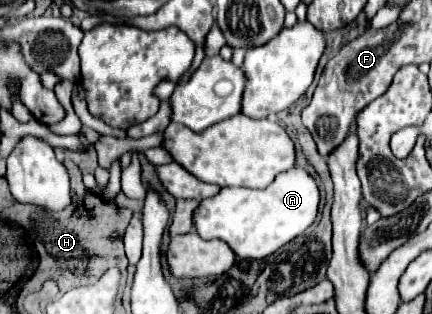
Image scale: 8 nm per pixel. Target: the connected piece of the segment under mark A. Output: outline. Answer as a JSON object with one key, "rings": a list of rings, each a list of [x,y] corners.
{"rings":[[[294,167],[280,173],[266,189],[224,187],[218,195],[204,199],[194,213],[194,227],[202,239],[222,239],[232,245],[240,259],[264,259],[302,235],[316,221],[318,205],[318,183],[306,169]]]}

